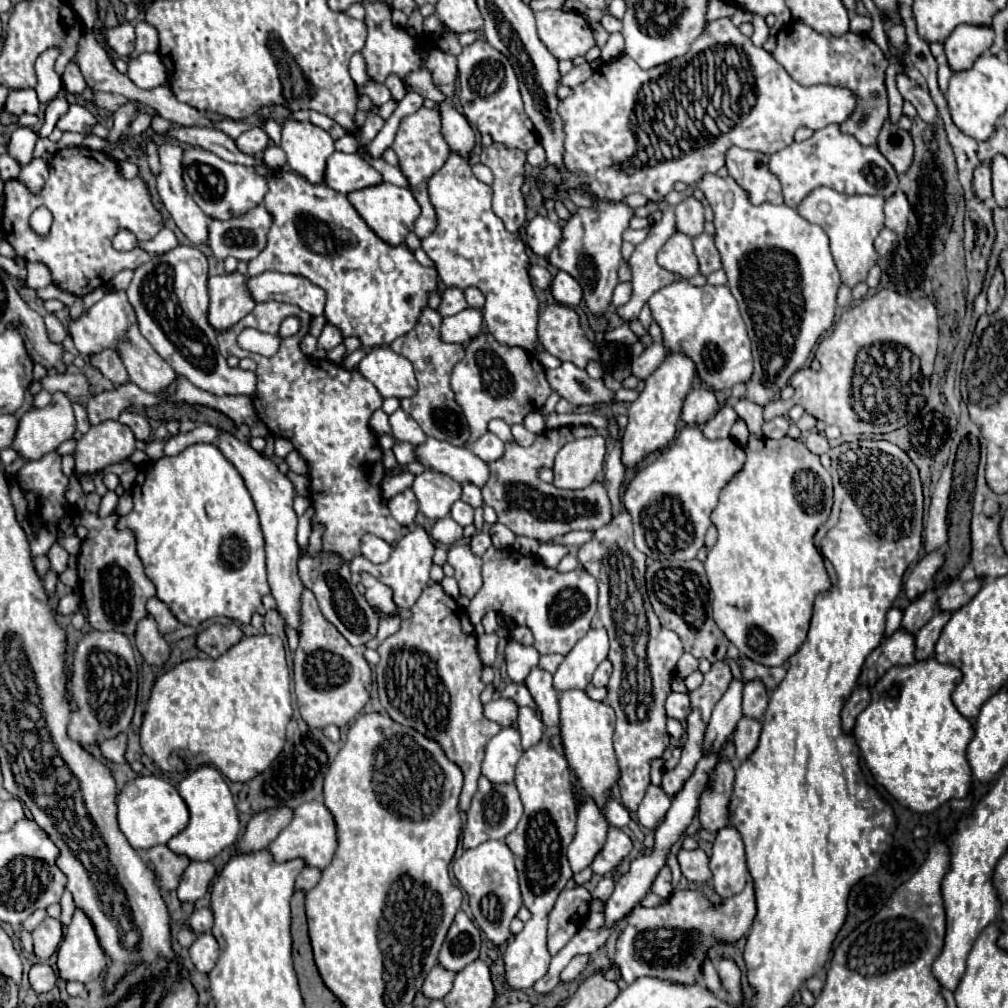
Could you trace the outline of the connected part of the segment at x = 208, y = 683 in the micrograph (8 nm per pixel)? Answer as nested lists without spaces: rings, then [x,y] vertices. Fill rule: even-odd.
[[[267,634],[244,636],[238,646],[230,648],[218,660],[186,660],[156,680],[140,730],[142,750],[166,772],[190,772],[198,766],[212,764],[232,782],[252,780],[272,764],[278,752],[282,752],[286,736],[292,742],[300,742],[300,728],[296,720],[296,714],[300,716],[300,712],[294,711],[296,708],[293,707],[292,716],[291,694],[292,679],[283,641],[278,636]],[[252,682],[262,688],[240,688],[242,684],[250,686]]]

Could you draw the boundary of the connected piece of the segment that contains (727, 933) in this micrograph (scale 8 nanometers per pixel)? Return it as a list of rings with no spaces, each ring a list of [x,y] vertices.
[[[752,880],[746,882],[740,894],[722,900],[722,904],[712,904],[710,898],[698,890],[676,890],[668,904],[656,908],[636,906],[632,910],[618,938],[614,966],[618,966],[626,984],[642,976],[654,976],[674,984],[698,984],[708,950],[722,942],[736,944],[752,926],[754,916],[756,898]]]

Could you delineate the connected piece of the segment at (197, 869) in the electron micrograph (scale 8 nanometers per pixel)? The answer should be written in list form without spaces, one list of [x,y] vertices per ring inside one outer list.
[[[190,862],[190,866],[186,868],[180,886],[178,886],[178,898],[180,902],[196,902],[200,900],[206,892],[208,886],[214,878],[216,870],[212,866],[212,862]]]

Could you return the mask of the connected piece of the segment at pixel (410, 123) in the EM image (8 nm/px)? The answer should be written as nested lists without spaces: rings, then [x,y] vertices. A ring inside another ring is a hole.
[[[422,106],[414,114],[402,118],[398,132],[396,132],[396,156],[400,160],[400,170],[406,174],[408,182],[410,182],[410,190],[422,208],[422,216],[416,222],[414,234],[420,240],[424,240],[426,236],[430,236],[430,232],[434,232],[434,228],[438,224],[434,206],[430,204],[430,198],[426,192],[426,184],[428,184],[428,178],[434,172],[438,172],[438,168],[442,168],[442,164],[446,162],[446,156],[450,156],[450,148],[448,148],[446,140],[440,136],[440,112],[438,110],[428,110]]]

